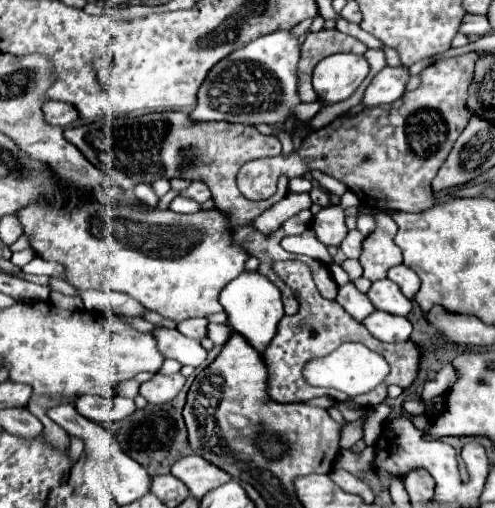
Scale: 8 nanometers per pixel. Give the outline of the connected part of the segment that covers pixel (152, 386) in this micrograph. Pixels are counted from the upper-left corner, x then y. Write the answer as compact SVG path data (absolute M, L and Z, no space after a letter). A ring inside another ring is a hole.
M156 373L150 381L140 385L140 395L152 405L168 403L180 393L180 389L184 387L184 381L186 379L184 379L182 373L176 373L176 375Z

